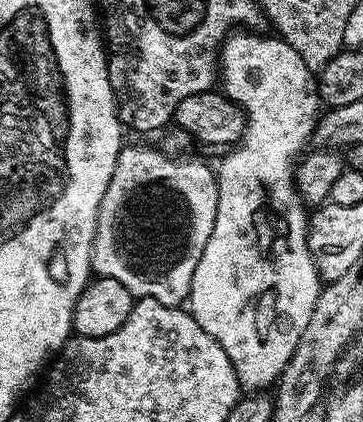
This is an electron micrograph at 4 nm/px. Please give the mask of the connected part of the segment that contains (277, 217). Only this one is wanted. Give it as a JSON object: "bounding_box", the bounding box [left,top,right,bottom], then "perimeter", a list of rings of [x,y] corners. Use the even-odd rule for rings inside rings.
{"bounding_box":[187,32,323,392],"perimeter":[[[233,32],[221,45],[219,55],[219,86],[230,100],[240,106],[245,114],[245,135],[228,151],[229,154],[216,167],[217,176],[217,211],[215,212],[215,228],[211,228],[211,240],[207,240],[207,248],[203,248],[203,256],[199,256],[199,264],[195,264],[195,276],[191,276],[191,290],[187,299],[187,309],[193,319],[221,345],[223,352],[227,352],[227,360],[235,368],[237,378],[242,387],[249,392],[265,392],[280,378],[283,368],[291,360],[295,352],[295,344],[299,344],[299,336],[303,336],[303,328],[307,328],[307,320],[311,320],[311,312],[315,312],[315,300],[321,295],[323,279],[317,270],[317,260],[309,250],[309,215],[307,203],[301,197],[300,189],[295,181],[295,163],[299,156],[306,153],[310,145],[313,130],[317,126],[319,111],[323,103],[319,97],[319,82],[315,71],[303,64],[303,56],[291,48],[279,36],[264,38],[261,32]]]}

